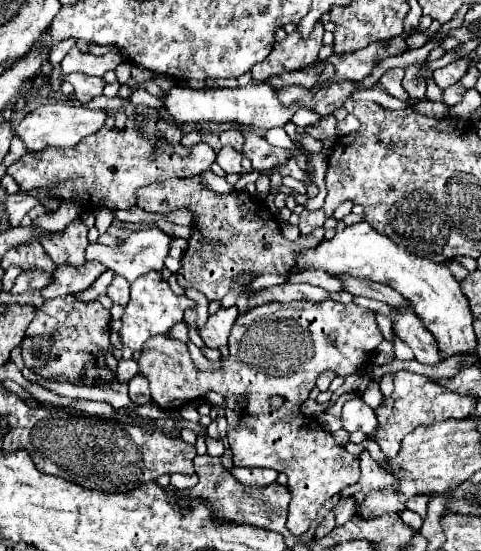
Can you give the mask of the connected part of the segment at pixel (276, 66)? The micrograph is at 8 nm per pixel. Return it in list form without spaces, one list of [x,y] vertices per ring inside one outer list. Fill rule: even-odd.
[[[317,23],[309,39],[301,39],[297,31],[293,35],[287,35],[283,41],[277,41],[271,55],[251,69],[253,81],[265,81],[273,75],[299,71],[305,69],[305,65],[313,65],[313,61],[319,61],[317,55],[323,47],[323,31],[323,25]]]

